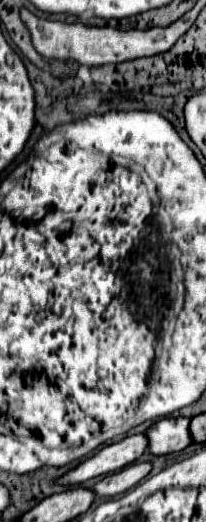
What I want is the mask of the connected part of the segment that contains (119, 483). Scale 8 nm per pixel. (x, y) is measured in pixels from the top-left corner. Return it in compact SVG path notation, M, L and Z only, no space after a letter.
M133 463L117 473L109 473L105 475L95 487L93 491L101 497L113 497L113 495L121 495L125 491L129 491L131 487L135 487L141 479L145 479L151 473L153 465L151 463Z

